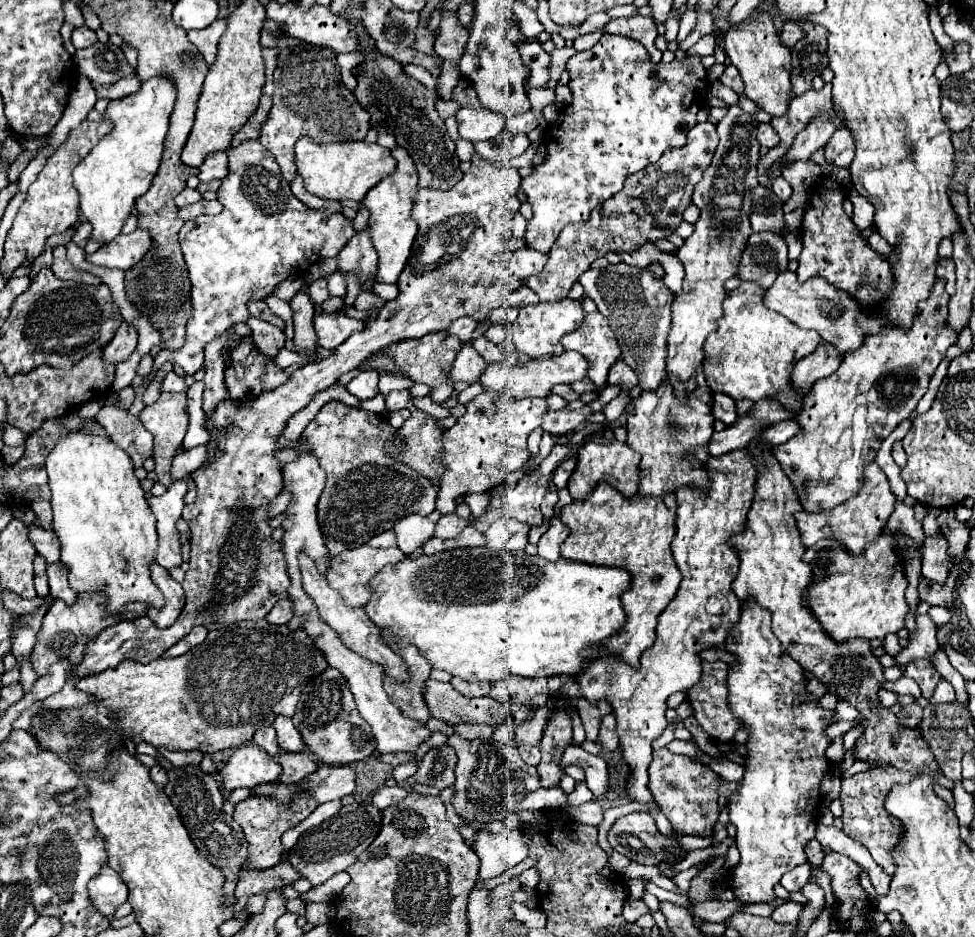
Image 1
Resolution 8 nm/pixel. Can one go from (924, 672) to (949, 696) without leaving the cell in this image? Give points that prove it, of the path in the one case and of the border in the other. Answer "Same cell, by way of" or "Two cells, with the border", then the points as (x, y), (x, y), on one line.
Two cells, with the border (930, 699), (933, 696), (933, 693), (935, 692), (936, 686), (939, 684), (939, 681), (942, 678)

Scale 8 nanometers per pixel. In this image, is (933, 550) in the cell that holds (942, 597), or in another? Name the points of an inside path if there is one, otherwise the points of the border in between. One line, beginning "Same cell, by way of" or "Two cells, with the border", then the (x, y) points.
Two cells, with the border (922, 576), (945, 586), (954, 565)

